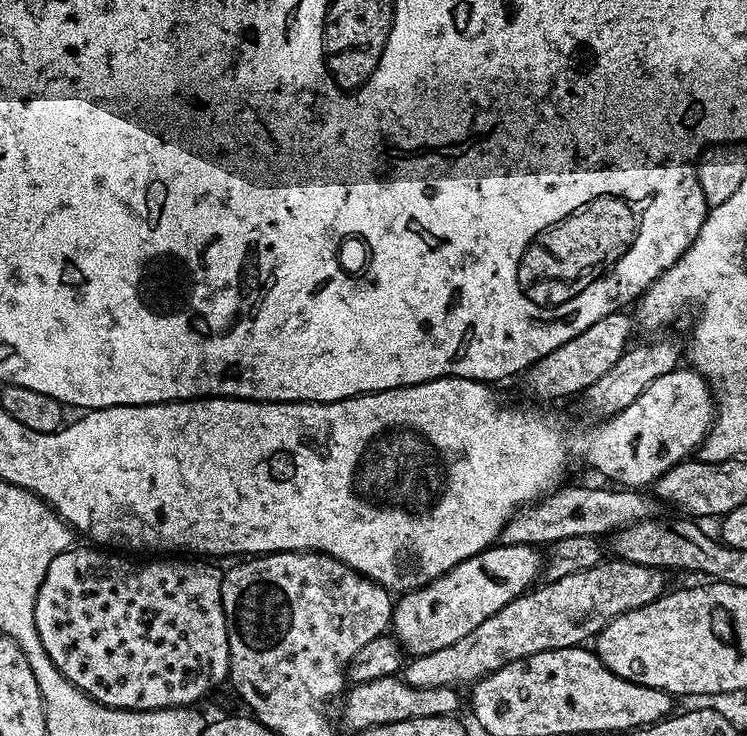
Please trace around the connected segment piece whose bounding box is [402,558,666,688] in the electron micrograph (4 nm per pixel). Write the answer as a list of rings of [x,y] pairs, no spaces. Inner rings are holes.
[[[619,558],[603,559],[598,565],[584,569],[580,573],[568,575],[562,580],[550,580],[541,589],[541,586],[538,586],[524,592],[518,598],[514,598],[514,602],[502,606],[498,614],[490,614],[490,618],[486,618],[486,622],[482,622],[478,630],[470,630],[466,638],[458,638],[454,646],[442,646],[442,650],[434,650],[434,654],[411,657],[403,665],[402,679],[410,686],[419,688],[426,686],[450,688],[461,686],[460,684],[468,686],[515,660],[521,660],[539,652],[579,647],[593,639],[616,616],[630,609],[648,605],[650,601],[663,595],[666,590],[664,576],[665,573],[659,568],[638,566],[636,563]]]

